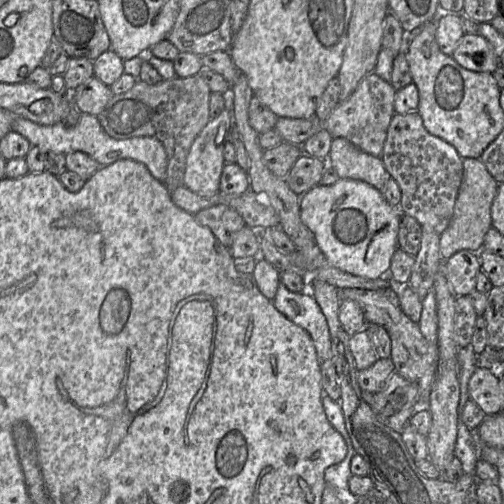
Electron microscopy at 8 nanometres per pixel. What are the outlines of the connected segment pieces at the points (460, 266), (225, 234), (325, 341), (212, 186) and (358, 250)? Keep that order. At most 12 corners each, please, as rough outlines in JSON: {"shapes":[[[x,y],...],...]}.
{"shapes":[[[460,250],[444,261],[456,296],[476,290],[478,252]],[[218,204],[194,214],[230,248],[246,223],[232,207]],[[280,282],[273,304],[309,333],[320,363],[332,357],[327,319],[310,291]],[[231,107],[193,141],[183,185],[201,196],[220,192]],[[355,179],[318,184],[300,215],[325,259],[388,276],[402,213]]]}

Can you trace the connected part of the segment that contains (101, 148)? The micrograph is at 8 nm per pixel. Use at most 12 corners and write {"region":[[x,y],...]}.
{"region":[[15,116],[11,130],[43,152],[82,151],[100,167],[122,159],[165,181],[167,154],[153,136],[116,139],[97,116],[75,126]]}

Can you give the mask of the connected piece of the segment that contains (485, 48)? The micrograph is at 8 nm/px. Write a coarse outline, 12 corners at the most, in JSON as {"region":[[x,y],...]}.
{"region":[[464,34],[452,58],[474,72],[493,73],[500,58],[480,34]]}

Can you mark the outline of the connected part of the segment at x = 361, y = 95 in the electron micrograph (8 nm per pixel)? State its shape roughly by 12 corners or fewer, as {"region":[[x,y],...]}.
{"region":[[375,72],[323,127],[381,157],[396,89]]}

